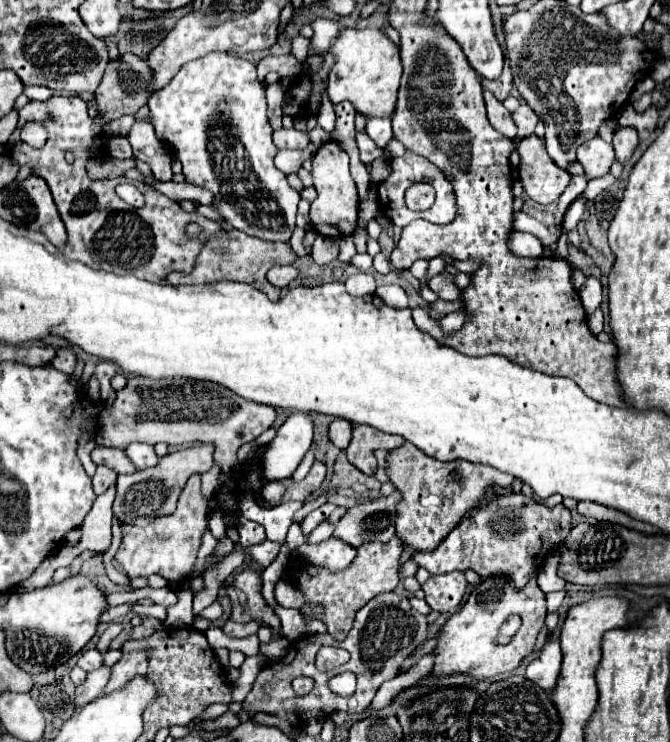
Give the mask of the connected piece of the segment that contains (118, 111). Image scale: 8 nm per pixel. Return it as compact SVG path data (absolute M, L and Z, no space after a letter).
M124 54L118 60L112 60L106 66L106 72L104 72L104 78L102 78L98 90L94 92L98 112L108 120L116 120L124 114L136 114L146 104L146 98L148 98L146 88L150 82L152 82L152 72L150 72L146 60L142 60L134 54Z

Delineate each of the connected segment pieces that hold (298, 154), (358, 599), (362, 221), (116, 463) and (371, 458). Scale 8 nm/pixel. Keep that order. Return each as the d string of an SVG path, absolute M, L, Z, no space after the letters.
M310 142L306 147L306 150L280 150L276 154L276 168L282 170L284 174L292 174L292 172L298 172L302 162L307 159L311 159L317 152L317 147Z
M394 536L388 544L378 542L378 540L360 544L356 558L342 572L330 572L328 568L318 568L314 564L306 564L306 562L290 556L286 568L288 568L296 588L306 598L306 606L302 606L300 612L306 618L316 618L316 620L324 622L328 634L334 640L342 642L352 628L354 614L374 596L378 596L382 592L392 592L400 584L400 554L402 554L402 544Z
M370 188L366 202L360 202L360 216L358 216L358 226L366 228L366 224L374 218L378 212L378 200L376 200L376 188Z
M96 448L92 452L92 462L94 464L104 464L118 474L134 474L136 472L136 468L130 462L130 458L126 456L126 452L116 450L116 448Z
M358 424L358 426L354 426L354 436L346 450L348 462L354 464L364 474L374 474L376 472L374 448L398 448L402 444L404 444L402 436L392 436L392 434L380 432L372 426Z

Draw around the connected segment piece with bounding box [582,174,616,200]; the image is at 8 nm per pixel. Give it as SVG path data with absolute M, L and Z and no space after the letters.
M606 174L602 178L594 178L594 180L588 180L588 186L586 190L582 192L582 198L584 200L594 200L604 188L608 188L616 181L616 178L612 174Z

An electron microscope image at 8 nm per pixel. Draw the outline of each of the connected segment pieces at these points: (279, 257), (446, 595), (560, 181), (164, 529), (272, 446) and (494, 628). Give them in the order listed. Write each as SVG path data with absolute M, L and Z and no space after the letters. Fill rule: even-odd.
M228 230L228 232L222 232L220 236L210 236L206 240L206 244L200 250L200 256L196 260L196 268L192 274L172 272L170 276L166 276L166 282L168 284L208 284L208 282L218 282L218 280L234 280L234 282L250 284L252 288L258 288L260 292L264 292L272 302L278 302L280 300L280 288L274 288L266 280L266 272L272 266L292 264L296 258L298 256L290 244L262 242L262 240L252 238L244 232Z
M448 572L440 576L430 576L422 590L426 592L426 602L436 612L456 612L462 596L466 592L466 578L462 572Z
M528 136L518 142L520 182L524 192L538 204L552 204L570 182L570 174L554 164L540 138Z
M194 474L187 481L178 498L178 506L172 514L156 518L152 524L144 528L134 524L122 524L122 544L120 550L116 552L118 564L126 570L130 578L160 574L170 584L186 580L192 572L198 548L202 544L202 534L208 528L208 516L210 504L202 496L201 477Z
M294 412L276 432L268 444L262 460L262 472L268 482L286 480L300 466L302 458L310 450L314 424L308 414Z
M536 572L530 576L530 582L524 590L514 590L510 580L504 580L504 578L488 578L484 580L478 588L472 590L468 602L448 618L448 622L442 626L440 630L440 636L438 636L438 642L436 642L436 648L434 648L434 668L432 668L432 674L424 680L430 680L430 678L442 678L442 676L450 676L450 674L470 674L472 678L476 680L486 680L486 678L492 678L492 676L498 676L498 674L506 674L506 672L512 672L520 666L520 662L532 652L532 646L544 626L544 620L546 620L546 596L544 592L538 588L536 584ZM508 614L520 614L522 618L522 626L518 630L518 634L512 638L510 644L506 646L498 646L494 644L494 636L498 634L498 628L500 624L504 622L504 618Z

